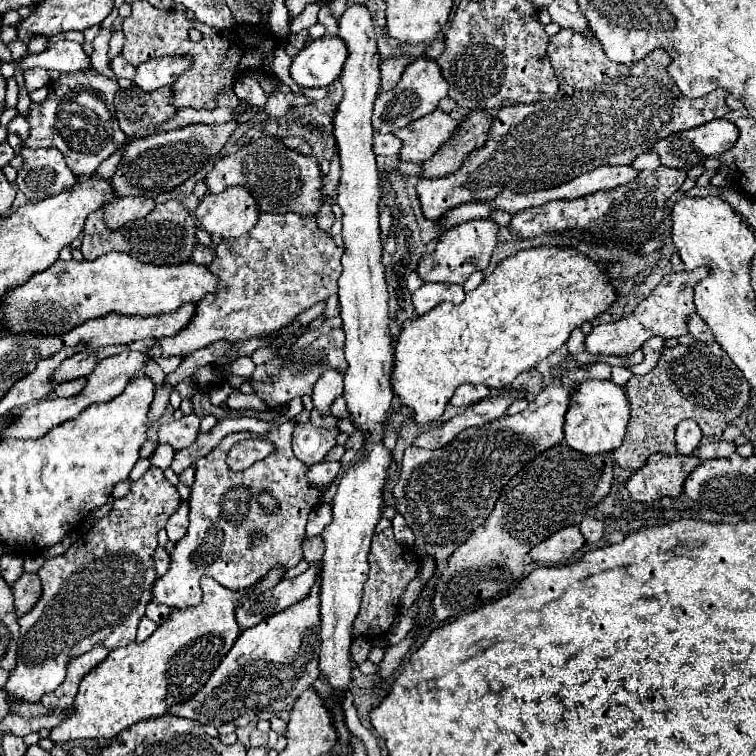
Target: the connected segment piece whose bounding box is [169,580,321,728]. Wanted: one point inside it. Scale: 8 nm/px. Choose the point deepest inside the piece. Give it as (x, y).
(270, 665)

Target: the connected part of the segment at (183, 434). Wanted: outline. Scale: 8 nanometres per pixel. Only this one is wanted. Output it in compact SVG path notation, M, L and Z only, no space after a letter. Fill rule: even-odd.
M195 414L183 416L173 422L163 422L159 426L157 440L159 440L159 444L169 444L175 452L183 450L195 442L199 424L201 424L201 418Z

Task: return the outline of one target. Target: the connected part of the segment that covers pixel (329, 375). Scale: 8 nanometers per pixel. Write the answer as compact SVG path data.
M331 368L325 372L325 376L321 376L321 380L317 380L311 398L319 412L329 414L331 402L341 394L343 394L343 376L339 372L333 372Z

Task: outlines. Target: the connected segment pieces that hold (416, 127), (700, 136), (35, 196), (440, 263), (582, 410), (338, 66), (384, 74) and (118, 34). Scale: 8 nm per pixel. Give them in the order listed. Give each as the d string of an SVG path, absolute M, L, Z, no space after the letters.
M439 108L407 124L405 128L395 132L395 136L403 144L399 150L399 160L423 164L455 134L457 128L459 122Z
M725 118L705 126L671 134L657 140L657 154L663 166L691 170L705 162L705 156L721 156L737 142L737 126Z
M25 148L21 158L23 164L17 168L15 182L31 202L69 190L77 182L77 176L67 168L57 148Z
M485 218L485 220L469 220L465 224L459 224L457 228L443 232L443 236L437 242L437 250L421 258L417 274L421 276L423 282L463 284L473 272L487 268L493 248L497 244L497 230L499 226L493 220Z
M585 380L577 386L569 412L565 416L565 442L587 456L605 454L617 450L623 442L625 426L629 422L629 402L623 386L611 380Z
M339 36L311 40L293 58L291 78L303 88L331 86L341 76L347 54L347 44Z
M397 56L391 60L385 60L381 64L381 90L389 90L397 86L403 70L411 64L411 56Z
M115 30L113 32L113 36L111 36L111 42L109 42L109 58L111 56L115 56L115 54L119 54L121 50L123 50L123 44L125 44L125 36L123 36L123 32L121 30Z

